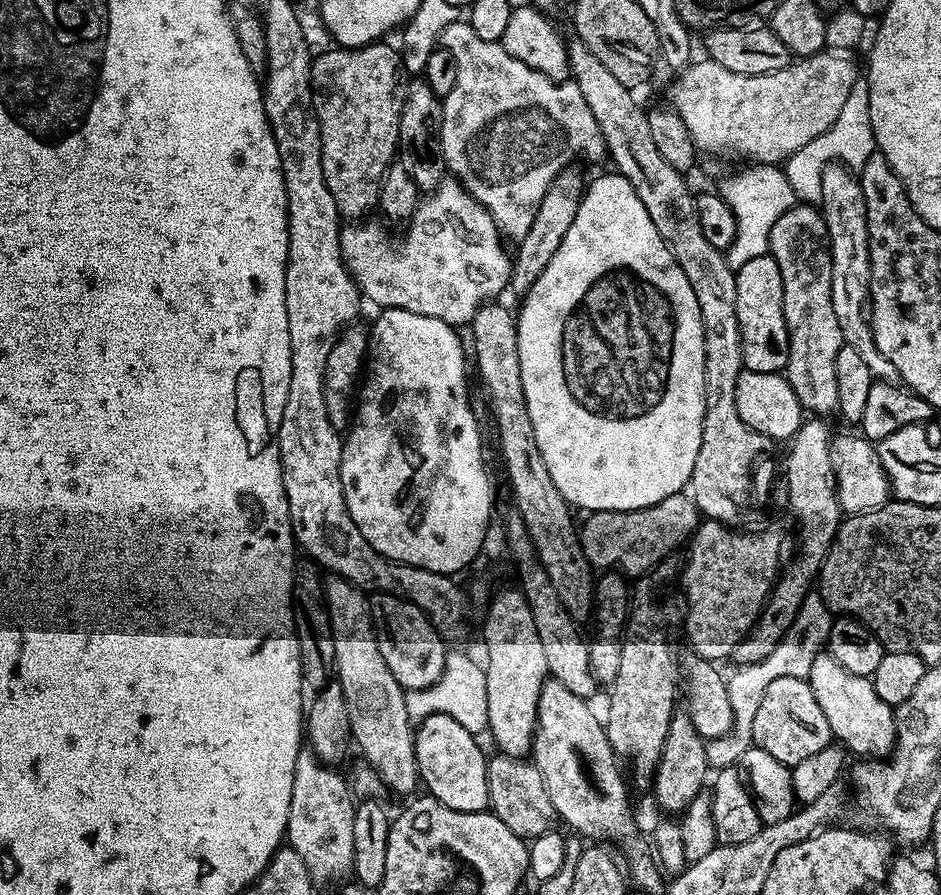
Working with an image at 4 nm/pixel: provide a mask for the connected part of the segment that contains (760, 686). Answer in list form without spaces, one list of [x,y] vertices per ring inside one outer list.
[[[819,591],[808,592],[806,598],[800,603],[799,612],[795,615],[790,630],[786,632],[778,646],[762,662],[741,665],[734,670],[736,672],[732,676],[729,675],[726,686],[730,706],[734,710],[734,726],[722,738],[705,743],[704,750],[709,767],[719,770],[739,763],[742,754],[753,745],[754,717],[766,687],[770,686],[775,678],[807,679],[811,663],[833,635],[832,620],[834,620],[834,614],[829,610],[828,604],[825,603]]]

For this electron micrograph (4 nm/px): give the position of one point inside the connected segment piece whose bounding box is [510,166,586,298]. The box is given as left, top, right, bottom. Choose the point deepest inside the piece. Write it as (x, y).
(533, 252)

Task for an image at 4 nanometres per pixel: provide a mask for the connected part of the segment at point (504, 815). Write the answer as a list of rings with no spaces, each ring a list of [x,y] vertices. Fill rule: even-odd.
[[[496,754],[488,760],[486,770],[486,786],[488,787],[488,808],[514,834],[521,838],[531,838],[543,832],[553,831],[558,817],[554,810],[554,802],[550,802],[550,794],[546,794],[546,782],[542,782],[542,774],[536,765],[524,758]]]

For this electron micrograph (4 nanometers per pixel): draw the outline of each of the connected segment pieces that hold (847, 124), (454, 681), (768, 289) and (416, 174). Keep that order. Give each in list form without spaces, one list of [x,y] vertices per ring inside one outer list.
[[[857,78],[838,118],[834,118],[834,126],[818,134],[814,142],[806,142],[802,150],[798,150],[787,160],[783,169],[797,201],[816,206],[822,198],[822,170],[827,164],[838,163],[849,170],[859,170],[866,166],[866,158],[870,158],[870,154],[875,151],[874,126],[870,126],[870,90],[867,79]]]
[[[449,653],[445,659],[442,678],[432,687],[426,687],[418,691],[407,691],[404,701],[406,702],[409,721],[419,722],[434,714],[446,714],[454,718],[470,730],[472,735],[483,733],[488,726],[489,710],[486,699],[486,676],[484,667],[466,654],[458,656]]]
[[[772,255],[753,258],[746,266],[735,269],[736,285],[734,286],[734,310],[738,312],[738,330],[742,338],[742,362],[749,372],[783,373],[788,361],[788,331],[782,302],[782,270]]]
[[[422,78],[409,83],[404,90],[404,105],[400,115],[400,142],[398,145],[399,163],[406,166],[410,178],[414,178],[421,193],[431,194],[440,187],[446,176],[444,155],[440,131],[442,130],[442,114],[444,105],[441,97],[430,90],[430,86]]]

